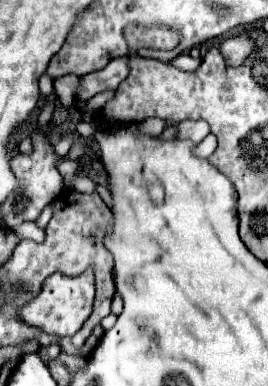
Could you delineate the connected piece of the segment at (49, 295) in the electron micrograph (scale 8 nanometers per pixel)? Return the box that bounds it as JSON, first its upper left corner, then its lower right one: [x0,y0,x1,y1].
[20,270,94,337]

